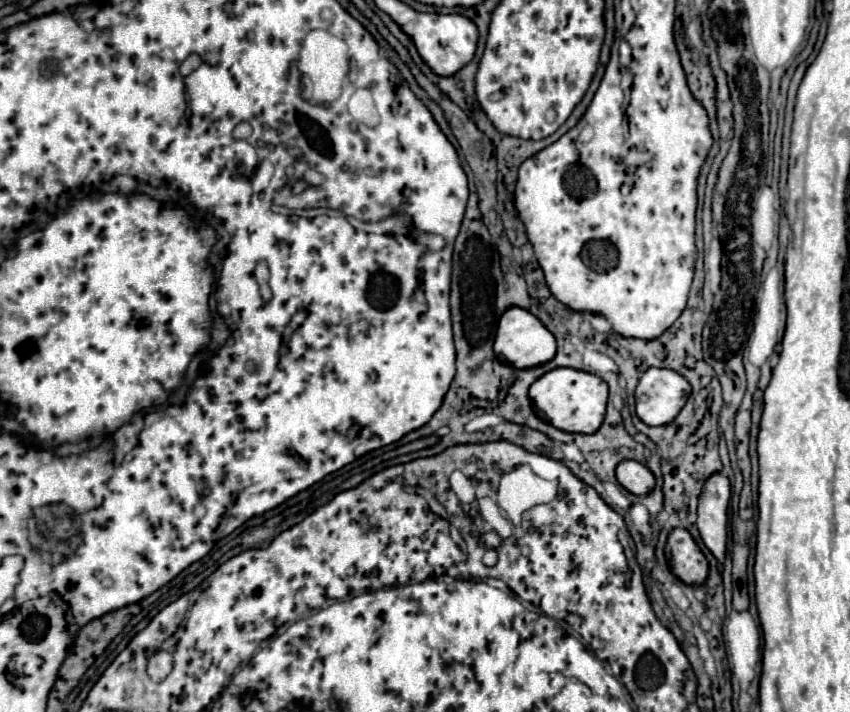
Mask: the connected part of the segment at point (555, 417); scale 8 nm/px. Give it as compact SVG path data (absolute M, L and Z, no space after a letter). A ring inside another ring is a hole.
M555 368L531 384L529 396L535 414L539 414L541 420L565 432L593 434L603 422L603 414L607 406L607 384L599 376L583 370Z

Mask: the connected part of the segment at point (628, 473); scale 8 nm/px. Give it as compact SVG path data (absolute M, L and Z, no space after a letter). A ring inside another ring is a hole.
M619 462L617 470L617 482L631 494L635 496L643 496L643 494L649 494L655 486L655 478L651 474L651 470L641 464L641 462Z

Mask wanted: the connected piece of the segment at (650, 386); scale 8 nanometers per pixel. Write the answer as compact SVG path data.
M667 368L647 370L635 390L637 416L647 426L665 426L677 418L691 394L689 382Z

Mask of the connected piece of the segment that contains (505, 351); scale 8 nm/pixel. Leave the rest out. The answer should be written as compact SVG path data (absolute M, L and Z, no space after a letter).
M513 306L503 312L503 316L499 320L497 336L495 336L495 354L501 362L507 362L515 368L531 368L531 366L549 362L555 356L555 350L557 350L555 336L529 310Z

